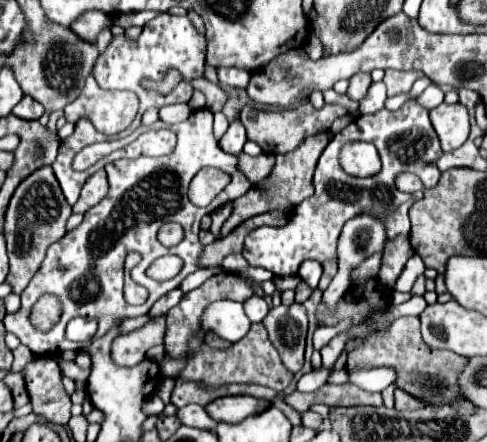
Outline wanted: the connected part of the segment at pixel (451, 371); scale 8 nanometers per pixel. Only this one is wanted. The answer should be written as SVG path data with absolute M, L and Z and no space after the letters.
M416 316L398 318L386 332L380 332L376 336L368 336L368 340L348 354L346 370L354 372L356 368L376 368L376 366L392 366L398 372L396 388L402 388L404 392L420 398L426 404L452 404L462 400L460 388L458 388L458 374L464 368L468 360L464 356L458 356L450 350L434 350L428 348L420 336L420 320Z

